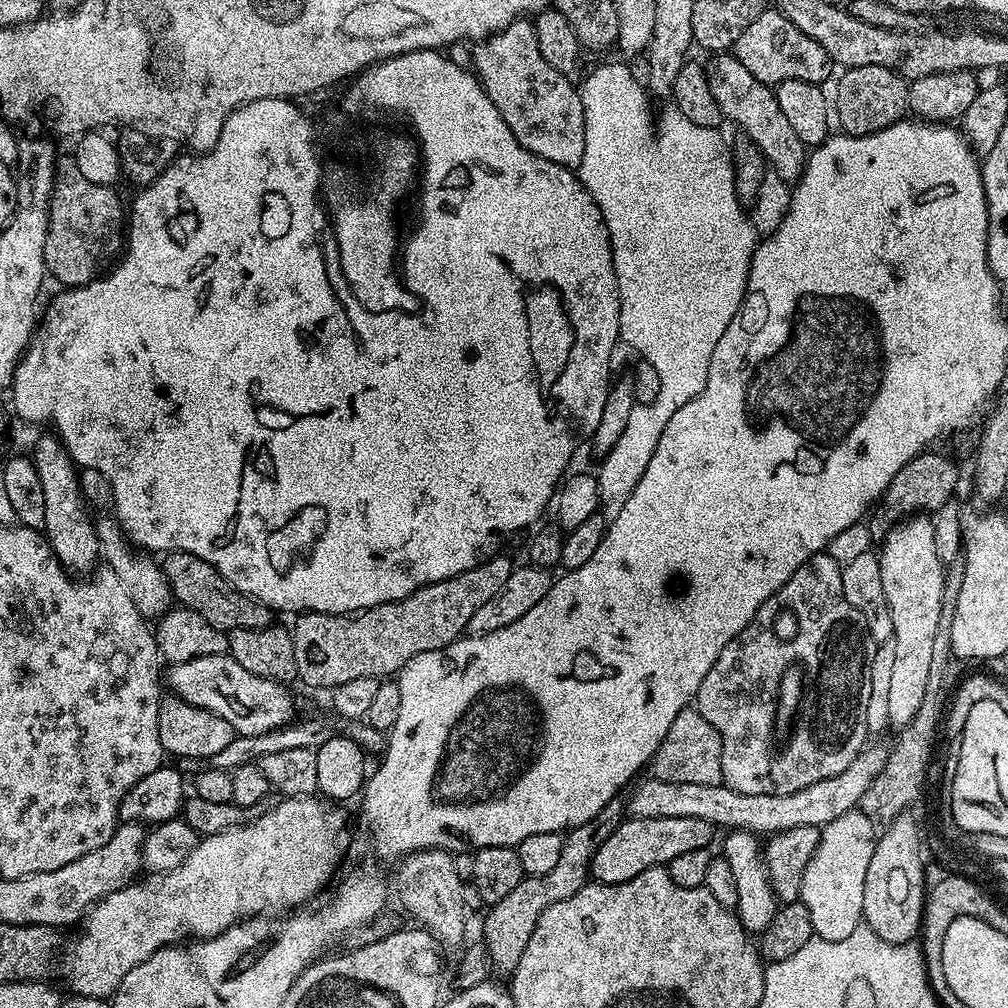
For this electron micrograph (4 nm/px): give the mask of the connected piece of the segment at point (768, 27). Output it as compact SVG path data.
M765 10L758 14L754 22L738 35L734 45L734 54L758 82L775 86L787 80L801 80L811 84L823 85L828 76L830 61L826 50L818 46L814 38L802 34L790 18L786 18L778 10Z

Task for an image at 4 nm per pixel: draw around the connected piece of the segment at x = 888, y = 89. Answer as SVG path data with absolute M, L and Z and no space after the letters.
M858 66L846 68L839 73L840 81L836 84L836 100L834 96L834 120L840 123L839 131L850 136L874 134L891 124L897 124L909 115L908 89L909 81L899 76L886 66Z

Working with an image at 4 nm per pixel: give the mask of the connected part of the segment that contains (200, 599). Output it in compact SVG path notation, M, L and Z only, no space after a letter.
M170 552L163 557L162 567L166 574L166 582L172 591L173 601L181 608L194 610L194 614L202 614L210 626L214 626L219 632L229 633L234 630L258 630L270 628L274 624L273 613L260 604L252 596L242 594L210 562L202 562L189 552Z

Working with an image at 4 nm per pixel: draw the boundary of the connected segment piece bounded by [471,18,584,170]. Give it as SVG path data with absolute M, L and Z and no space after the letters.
M521 18L506 26L501 32L495 32L485 40L479 41L472 52L474 75L484 88L485 94L494 102L498 114L502 114L502 122L510 126L510 134L518 138L518 142L526 150L538 154L564 168L579 169L584 149L584 111L577 85L566 79L546 58L542 58L542 50L538 50L536 25Z

